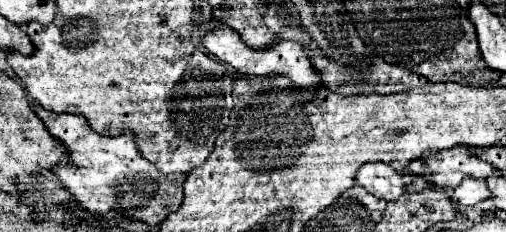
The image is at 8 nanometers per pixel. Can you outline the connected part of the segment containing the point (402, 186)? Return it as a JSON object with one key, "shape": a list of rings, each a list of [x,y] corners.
{"shape":[[[366,163],[356,175],[356,183],[360,187],[384,201],[400,199],[414,179],[416,175],[398,173],[388,163]]]}

